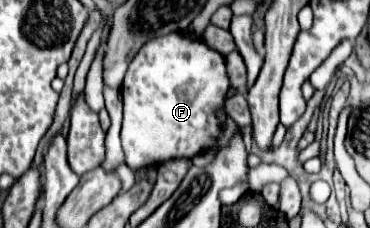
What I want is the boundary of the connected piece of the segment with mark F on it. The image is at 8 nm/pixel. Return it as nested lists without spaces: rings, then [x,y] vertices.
[[[172,32],[156,40],[148,40],[132,60],[124,84],[124,122],[122,148],[126,164],[142,170],[174,158],[194,158],[212,144],[224,146],[224,140],[236,132],[236,124],[228,118],[224,128],[216,124],[216,108],[226,100],[228,76],[224,56],[208,48],[200,38]]]

